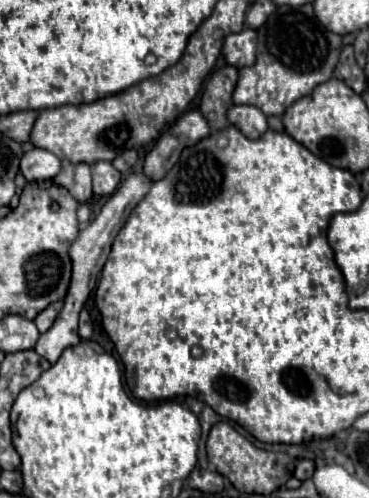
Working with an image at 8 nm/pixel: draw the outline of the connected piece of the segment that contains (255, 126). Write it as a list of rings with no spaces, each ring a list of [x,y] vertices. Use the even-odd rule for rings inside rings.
[[[231,105],[227,119],[249,139],[259,139],[267,131],[267,117],[253,105]]]

